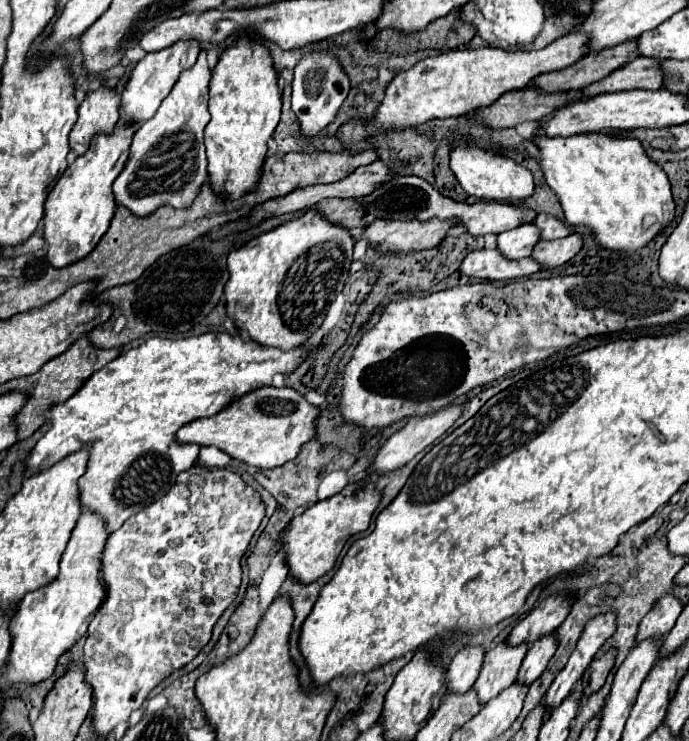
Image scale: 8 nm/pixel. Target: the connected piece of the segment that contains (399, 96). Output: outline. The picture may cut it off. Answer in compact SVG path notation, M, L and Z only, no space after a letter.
M570 32L552 44L530 52L508 52L502 48L452 50L440 56L420 60L414 68L398 72L390 82L384 102L380 104L380 118L376 126L418 126L432 118L464 116L474 110L494 104L504 92L522 90L540 74L564 70L588 54L588 34Z

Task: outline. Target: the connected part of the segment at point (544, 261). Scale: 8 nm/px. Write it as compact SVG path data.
M570 234L562 240L540 240L536 244L536 250L532 252L532 258L538 260L544 268L562 266L580 252L582 244L584 240L580 234Z

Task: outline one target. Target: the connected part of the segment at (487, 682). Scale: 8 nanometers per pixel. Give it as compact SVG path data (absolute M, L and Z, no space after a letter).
M504 640L500 644L496 644L496 648L486 652L482 672L480 672L478 680L474 682L474 690L478 692L480 704L486 704L496 694L500 694L500 690L504 690L504 686L514 684L520 664L526 656L526 650L528 650L528 644L512 646Z

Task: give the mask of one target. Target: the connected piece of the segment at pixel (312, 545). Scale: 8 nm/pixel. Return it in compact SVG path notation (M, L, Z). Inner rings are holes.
M352 482L342 492L332 498L312 504L302 516L296 516L288 530L280 534L280 544L286 546L286 560L290 564L290 574L298 580L314 582L330 572L352 534L360 534L370 526L370 518L378 508L382 492L376 488L376 482Z

